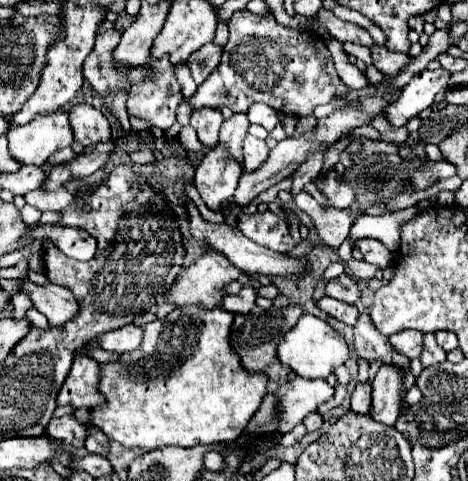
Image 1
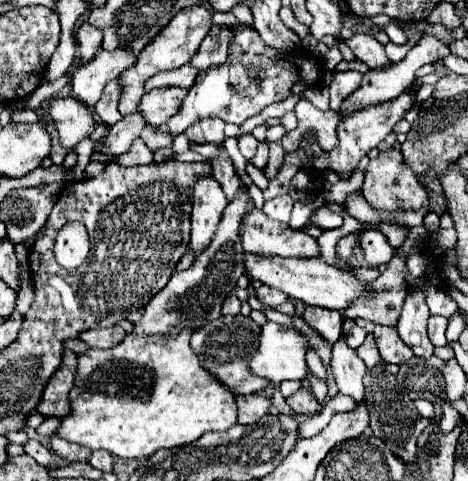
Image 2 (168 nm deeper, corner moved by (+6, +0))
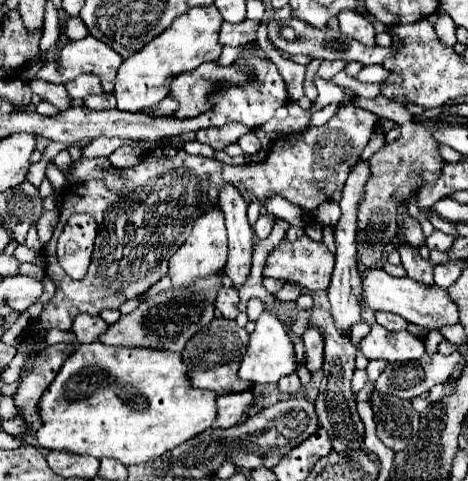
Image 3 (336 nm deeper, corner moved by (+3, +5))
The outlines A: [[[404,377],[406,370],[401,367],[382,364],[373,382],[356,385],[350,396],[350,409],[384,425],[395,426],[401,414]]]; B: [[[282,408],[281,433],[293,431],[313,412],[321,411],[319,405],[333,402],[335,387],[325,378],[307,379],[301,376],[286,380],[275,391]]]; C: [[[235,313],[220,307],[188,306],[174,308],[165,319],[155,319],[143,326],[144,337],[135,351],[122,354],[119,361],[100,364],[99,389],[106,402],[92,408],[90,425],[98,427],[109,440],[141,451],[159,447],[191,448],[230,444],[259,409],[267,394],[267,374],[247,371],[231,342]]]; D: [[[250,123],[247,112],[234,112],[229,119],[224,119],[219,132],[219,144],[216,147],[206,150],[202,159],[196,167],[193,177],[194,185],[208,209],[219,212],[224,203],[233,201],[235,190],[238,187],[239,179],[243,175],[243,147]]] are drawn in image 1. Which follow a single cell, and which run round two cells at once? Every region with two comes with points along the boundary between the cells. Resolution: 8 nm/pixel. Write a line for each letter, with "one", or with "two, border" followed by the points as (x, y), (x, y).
A: two, border (370, 383), (371, 399), (370, 415)
B: one
C: one
D: two, border (219, 145), (230, 154), (241, 162)

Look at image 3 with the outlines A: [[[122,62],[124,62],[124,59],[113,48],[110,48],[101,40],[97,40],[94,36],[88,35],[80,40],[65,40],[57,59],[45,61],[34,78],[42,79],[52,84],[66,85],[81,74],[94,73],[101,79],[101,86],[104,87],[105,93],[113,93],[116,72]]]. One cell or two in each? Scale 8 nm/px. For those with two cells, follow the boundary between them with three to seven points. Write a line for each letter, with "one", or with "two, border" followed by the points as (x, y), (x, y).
A: one

